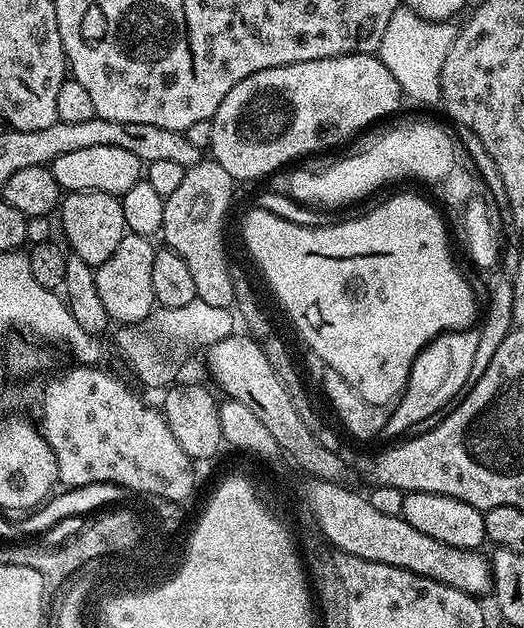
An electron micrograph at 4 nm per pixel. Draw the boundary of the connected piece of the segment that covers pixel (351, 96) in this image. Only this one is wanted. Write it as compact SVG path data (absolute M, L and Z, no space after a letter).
M374 54L338 55L328 59L301 61L300 63L274 67L273 69L261 69L257 73L249 73L249 77L237 81L237 85L233 85L233 89L229 89L229 93L225 93L221 105L215 110L215 116L209 121L211 124L209 152L211 151L212 157L219 162L219 167L225 174L232 175L235 179L259 179L262 175L273 174L278 167L283 167L286 163L291 163L294 159L301 158L302 155L311 155L314 151L323 151L326 147L335 147L338 143L343 143L346 139L353 138L358 131L365 130L370 123L375 123L378 119L383 119L386 115L393 114L399 107L399 99L401 100L401 92L397 85L397 77L393 77L393 73L389 73L389 69L385 69L383 62Z

